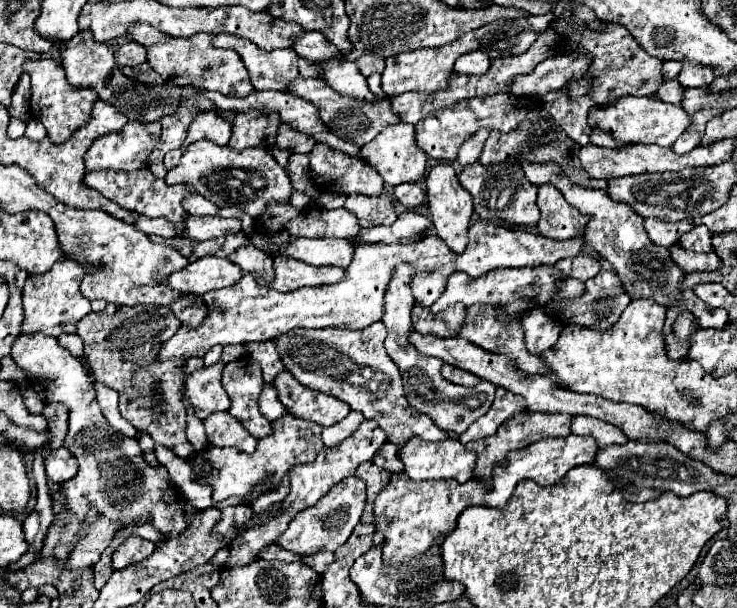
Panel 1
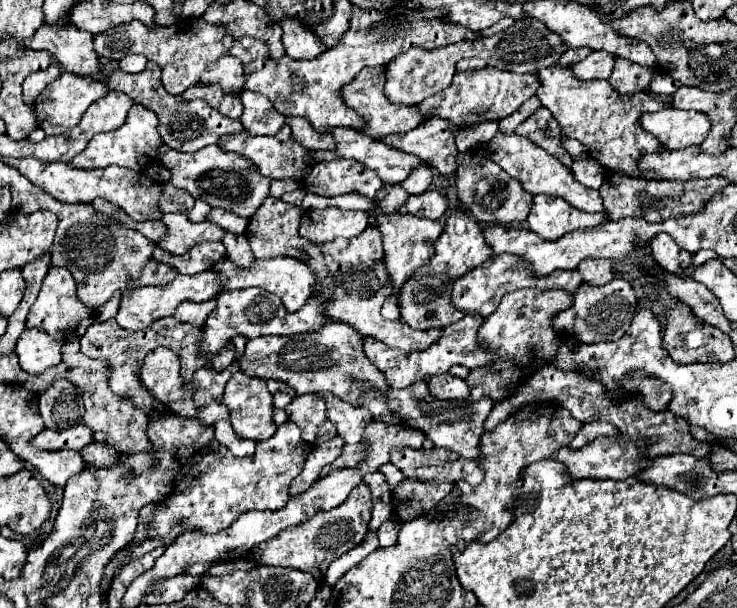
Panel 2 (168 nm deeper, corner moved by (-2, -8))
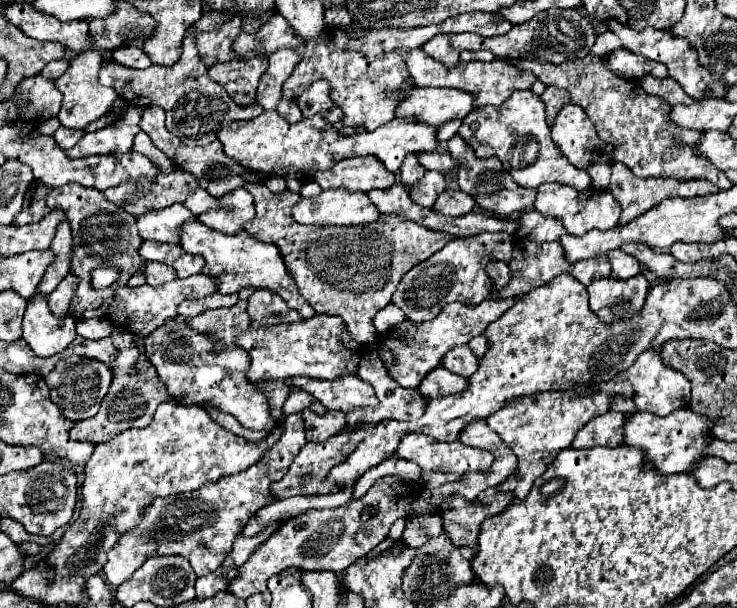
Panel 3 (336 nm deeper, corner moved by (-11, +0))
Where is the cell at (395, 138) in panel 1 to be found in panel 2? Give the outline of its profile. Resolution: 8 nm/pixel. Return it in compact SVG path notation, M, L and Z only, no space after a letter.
M419 165L419 167L415 167L413 173L411 173L405 181L401 181L399 185L403 185L403 189L405 189L407 193L411 193L411 195L421 195L421 193L425 193L425 191L429 189L429 185L431 185L431 169L429 169L427 165Z

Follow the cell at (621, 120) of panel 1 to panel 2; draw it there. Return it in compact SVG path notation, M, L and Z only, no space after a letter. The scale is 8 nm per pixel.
M675 107L657 113L643 113L639 117L639 123L647 133L657 137L661 145L669 151L701 145L711 127L705 113L679 111Z

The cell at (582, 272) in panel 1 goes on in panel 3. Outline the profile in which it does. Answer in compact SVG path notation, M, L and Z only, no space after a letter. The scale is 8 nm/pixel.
M622 249L608 251L606 257L608 257L610 265L612 265L612 273L614 273L616 277L620 277L620 279L630 279L630 277L642 273L640 261L636 261L632 255L624 253Z

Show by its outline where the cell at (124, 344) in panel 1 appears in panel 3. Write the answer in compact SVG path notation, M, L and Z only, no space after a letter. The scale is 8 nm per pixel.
M238 301L236 307L212 309L186 323L200 333L218 337L225 345L235 346L236 336L250 327L250 317L246 313L246 301Z

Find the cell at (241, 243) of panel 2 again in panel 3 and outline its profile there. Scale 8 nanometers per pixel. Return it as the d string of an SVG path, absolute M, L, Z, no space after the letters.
M236 189L218 199L218 207L202 213L198 219L222 233L238 233L254 217L254 199L246 189Z

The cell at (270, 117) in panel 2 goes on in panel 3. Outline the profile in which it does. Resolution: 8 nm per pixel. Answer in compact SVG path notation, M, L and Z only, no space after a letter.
M280 47L270 57L270 67L260 79L256 103L262 109L276 109L282 97L282 85L288 75L294 71L294 65L300 63L300 55L292 47Z

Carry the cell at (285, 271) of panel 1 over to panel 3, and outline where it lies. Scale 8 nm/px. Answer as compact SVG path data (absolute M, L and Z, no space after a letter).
M192 219L192 221L186 221L184 231L180 231L180 247L192 255L204 257L206 263L204 263L202 273L208 277L216 277L220 293L224 293L224 295L238 293L242 287L252 285L256 289L268 289L268 291L280 295L290 309L300 313L302 319L312 319L316 315L316 311L304 311L304 297L298 293L296 281L292 281L292 277L288 275L286 265L284 265L282 255L276 245L262 243L262 241L250 237L250 233L246 233L246 231L240 231L236 235L216 233L214 229L208 229L198 219Z

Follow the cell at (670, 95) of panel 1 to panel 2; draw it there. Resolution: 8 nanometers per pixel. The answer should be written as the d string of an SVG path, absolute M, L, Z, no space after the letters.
M547 67L539 71L541 87L537 89L537 97L547 107L553 117L559 121L563 135L581 141L593 159L597 159L603 167L625 173L629 177L639 175L637 159L647 153L661 151L661 143L647 133L639 123L639 115L645 111L661 111L669 107L655 93L633 93L631 97L617 95L617 91L605 79L577 81L569 67Z

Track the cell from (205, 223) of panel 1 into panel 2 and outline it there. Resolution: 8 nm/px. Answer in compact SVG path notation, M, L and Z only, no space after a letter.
M165 213L163 223L167 227L167 237L161 239L157 245L173 255L187 253L195 243L221 241L225 235L225 229L213 225L213 221L191 223L183 213Z

